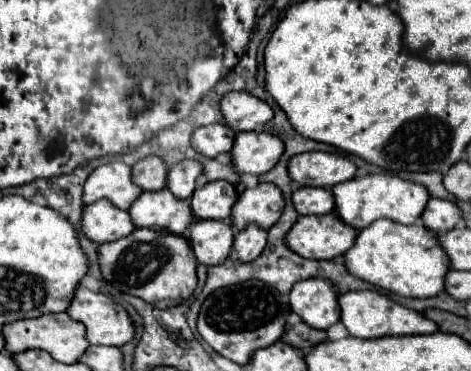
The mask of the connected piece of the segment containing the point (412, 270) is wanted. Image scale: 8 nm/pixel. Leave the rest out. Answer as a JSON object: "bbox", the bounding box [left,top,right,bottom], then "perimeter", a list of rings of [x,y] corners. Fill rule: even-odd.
{"bbox":[343,220,449,298],"perimeter":[[[391,220],[371,222],[371,226],[363,228],[355,238],[353,248],[349,248],[343,258],[349,274],[401,298],[437,296],[443,290],[443,274],[449,270],[447,256],[437,244],[435,234],[429,234],[421,224],[403,226]]]}

